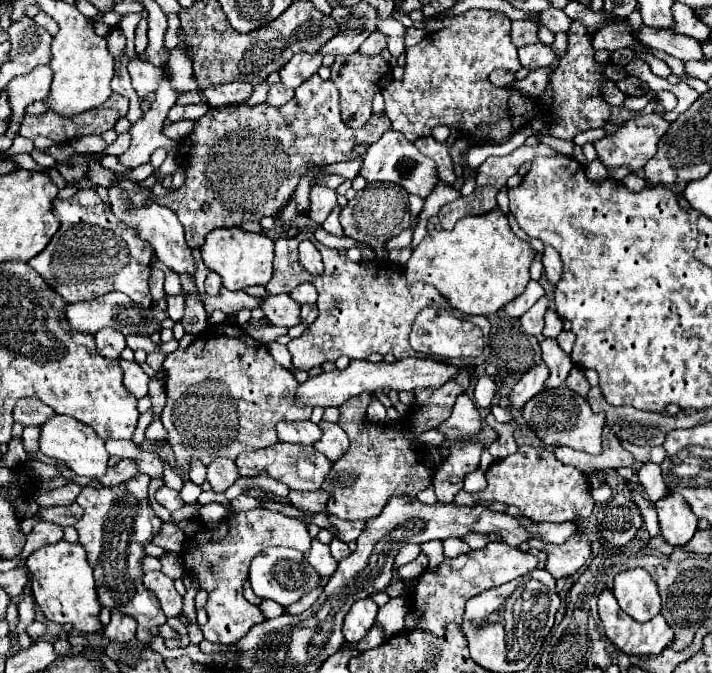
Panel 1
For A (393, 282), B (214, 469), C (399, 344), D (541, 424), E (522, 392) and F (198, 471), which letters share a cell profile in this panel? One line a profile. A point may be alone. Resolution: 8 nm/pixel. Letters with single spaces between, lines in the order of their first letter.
A C
B
D
E
F

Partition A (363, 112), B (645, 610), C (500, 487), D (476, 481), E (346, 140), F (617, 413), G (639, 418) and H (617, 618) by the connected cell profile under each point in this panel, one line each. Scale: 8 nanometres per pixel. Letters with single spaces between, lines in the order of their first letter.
A
B
C
D
E
F G
H

